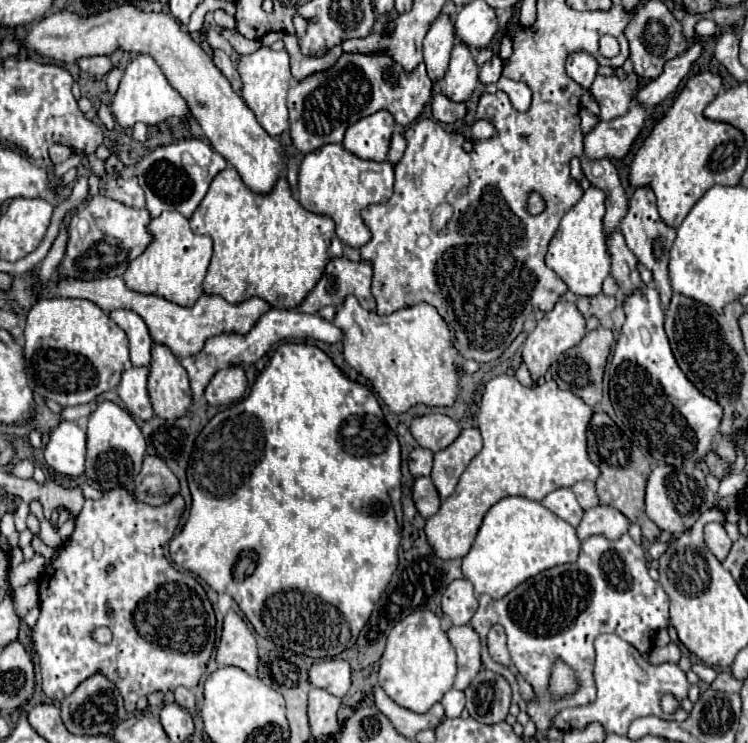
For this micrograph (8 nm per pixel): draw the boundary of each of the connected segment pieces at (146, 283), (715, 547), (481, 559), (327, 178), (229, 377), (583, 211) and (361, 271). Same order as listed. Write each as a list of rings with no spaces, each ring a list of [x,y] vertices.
[[[162,212],[162,216],[150,220],[148,230],[152,242],[124,272],[126,286],[134,292],[162,296],[180,306],[192,306],[202,296],[202,280],[212,258],[212,240],[192,232],[180,212]]]
[[[710,522],[704,526],[704,542],[708,546],[708,550],[722,562],[732,546],[732,540],[728,538],[724,526],[720,522]]]
[[[506,496],[484,516],[480,532],[470,552],[462,560],[462,574],[472,582],[476,594],[488,594],[498,600],[524,580],[548,568],[576,562],[578,552],[580,540],[568,522],[558,518],[536,500],[528,500],[524,496]]]
[[[326,144],[318,152],[304,156],[298,174],[298,202],[314,214],[330,216],[336,222],[336,236],[342,244],[352,248],[362,248],[370,242],[372,232],[364,224],[360,210],[368,204],[386,202],[392,196],[394,168],[390,162],[362,160],[346,152],[340,144]]]
[[[230,366],[214,374],[210,384],[206,386],[204,396],[212,406],[230,406],[242,400],[246,388],[248,388],[248,378],[244,370],[240,366]]]
[[[588,188],[582,200],[570,212],[566,212],[562,224],[558,226],[558,232],[548,246],[548,268],[552,268],[556,276],[562,278],[564,284],[578,296],[598,296],[602,292],[604,278],[610,274],[610,256],[606,248],[606,234],[602,228],[602,220],[606,214],[604,200],[606,196],[600,188]]]
[[[332,258],[324,270],[324,276],[298,306],[298,312],[316,314],[322,306],[340,306],[342,300],[352,294],[362,308],[376,310],[376,300],[370,292],[372,268],[366,262],[350,262],[348,258]]]

